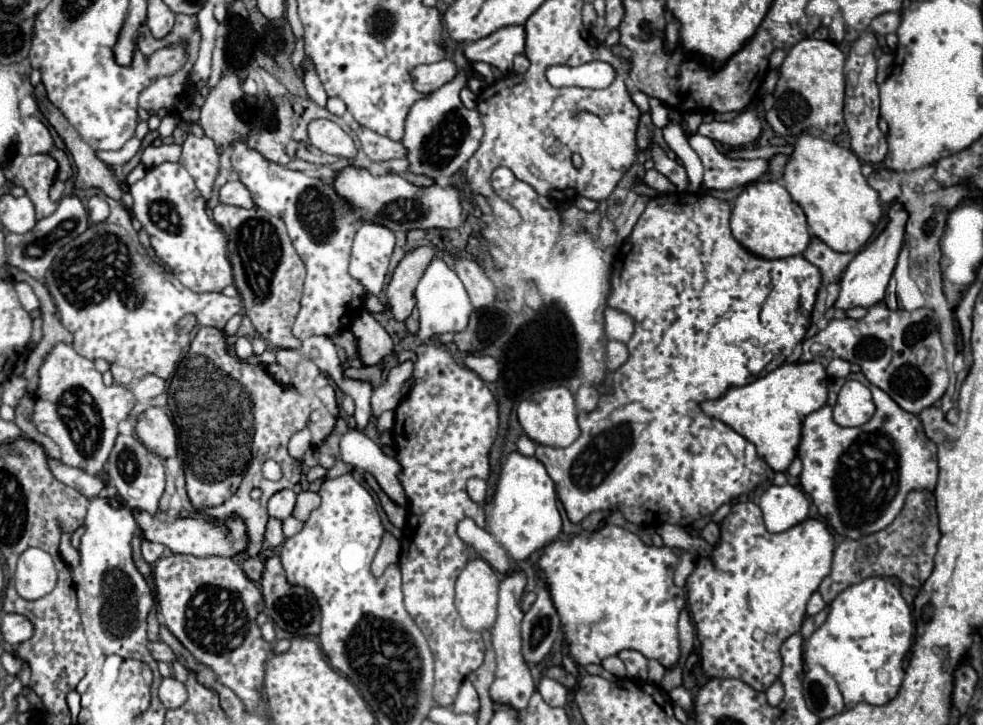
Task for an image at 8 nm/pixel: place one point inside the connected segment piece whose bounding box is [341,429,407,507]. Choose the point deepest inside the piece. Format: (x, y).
(357, 450)

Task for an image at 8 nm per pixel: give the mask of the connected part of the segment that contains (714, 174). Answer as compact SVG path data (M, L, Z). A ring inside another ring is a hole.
M699 133L689 137L689 145L699 155L705 167L703 191L729 191L743 187L757 181L767 171L765 159L731 159L723 155L709 137L703 137Z

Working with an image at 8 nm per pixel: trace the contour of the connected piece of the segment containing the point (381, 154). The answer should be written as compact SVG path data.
M359 127L357 137L361 143L361 149L371 161L385 161L385 159L395 159L395 157L405 157L405 147L399 141L391 141L371 129Z

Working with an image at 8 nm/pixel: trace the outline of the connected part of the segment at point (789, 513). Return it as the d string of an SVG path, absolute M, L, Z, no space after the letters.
M787 483L783 487L771 485L759 501L759 507L763 511L765 525L769 533L781 533L791 529L793 525L799 525L809 517L809 499L807 495Z

